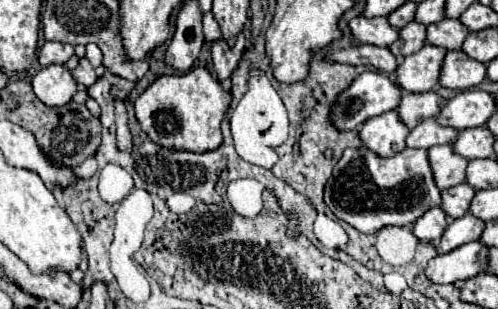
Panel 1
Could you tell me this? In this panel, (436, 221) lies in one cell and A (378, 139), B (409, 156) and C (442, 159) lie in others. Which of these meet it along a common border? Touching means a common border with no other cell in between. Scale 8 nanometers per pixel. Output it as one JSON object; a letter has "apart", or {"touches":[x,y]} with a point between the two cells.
{"A":"apart","B":{"touches":[423,213]},"C":"apart"}

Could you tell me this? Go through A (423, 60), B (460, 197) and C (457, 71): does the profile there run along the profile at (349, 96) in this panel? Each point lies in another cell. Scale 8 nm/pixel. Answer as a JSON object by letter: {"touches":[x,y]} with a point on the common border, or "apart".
{"A":{"touches":[395,83]},"B":"apart","C":"apart"}

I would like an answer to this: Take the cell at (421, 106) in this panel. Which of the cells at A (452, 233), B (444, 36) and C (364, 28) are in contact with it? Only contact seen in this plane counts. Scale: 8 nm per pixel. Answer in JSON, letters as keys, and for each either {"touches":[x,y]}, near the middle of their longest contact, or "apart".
{"A":"apart","B":"apart","C":"apart"}

